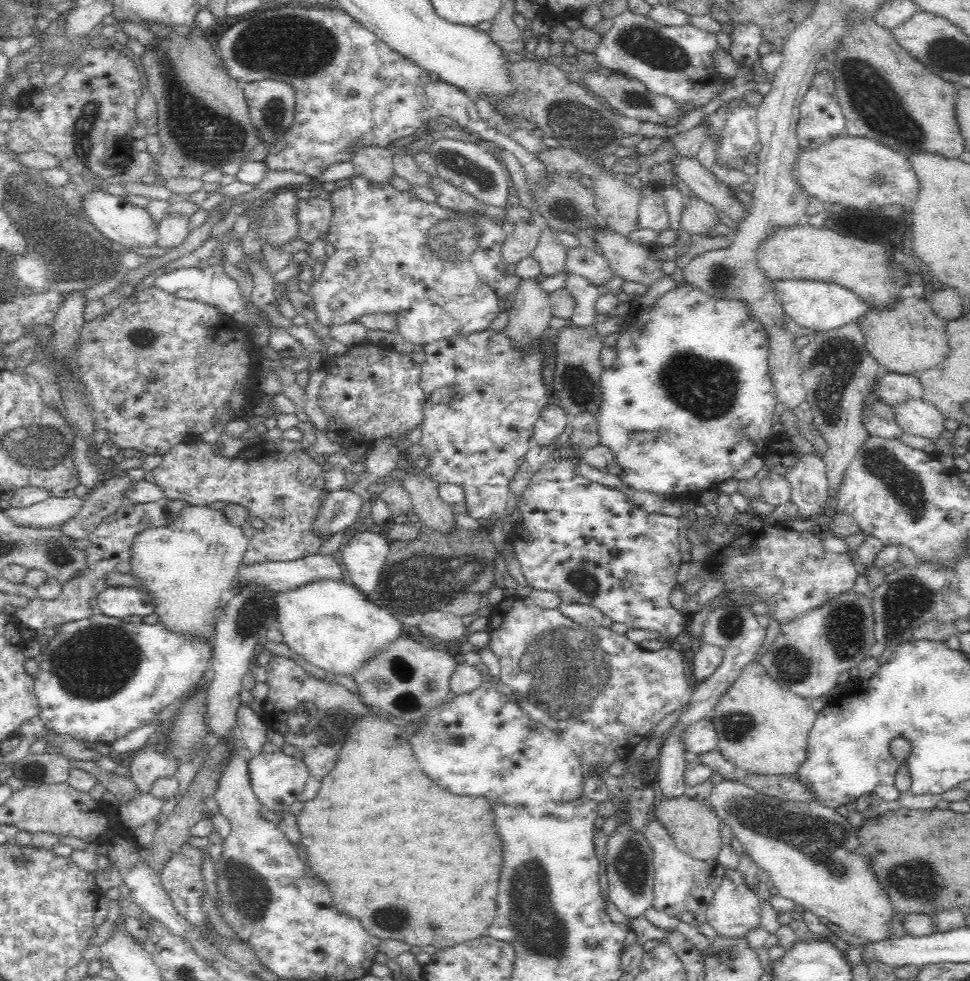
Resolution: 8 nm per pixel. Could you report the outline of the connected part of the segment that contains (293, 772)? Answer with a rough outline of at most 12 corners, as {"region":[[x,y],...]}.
{"region":[[282,751],[248,762],[260,804],[288,811],[310,776]]}

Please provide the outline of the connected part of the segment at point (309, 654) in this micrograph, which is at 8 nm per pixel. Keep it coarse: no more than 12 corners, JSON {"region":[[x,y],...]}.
{"region":[[329,578],[271,594],[282,642],[351,676],[400,622]]}

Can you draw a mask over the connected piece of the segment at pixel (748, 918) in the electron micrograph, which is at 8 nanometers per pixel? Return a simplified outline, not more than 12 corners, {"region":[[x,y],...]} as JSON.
{"region":[[726,867],[706,923],[718,934],[761,926],[761,904],[738,868]]}

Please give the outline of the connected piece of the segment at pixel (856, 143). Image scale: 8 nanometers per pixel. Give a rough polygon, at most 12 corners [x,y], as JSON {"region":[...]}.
{"region":[[842,134],[800,147],[791,177],[830,204],[910,209],[903,154]]}

